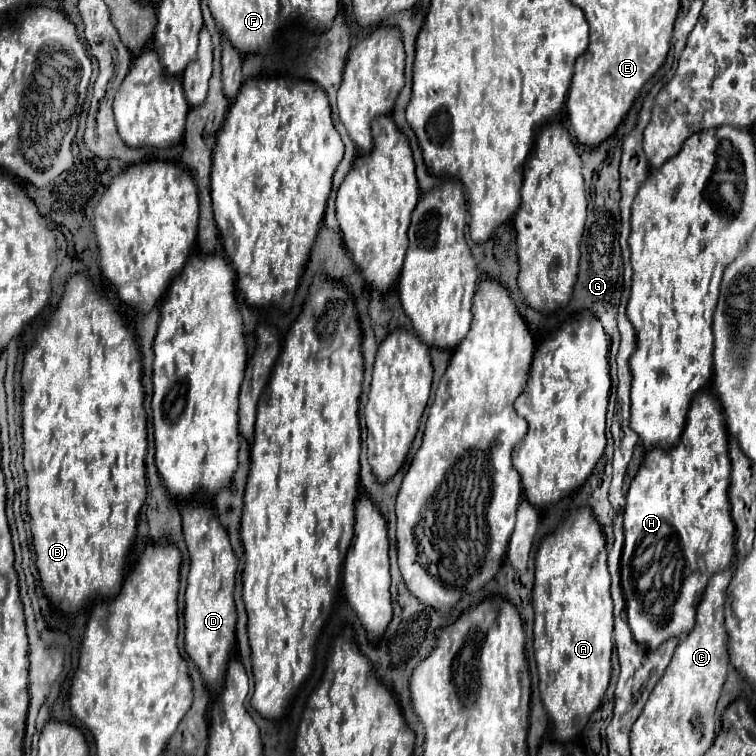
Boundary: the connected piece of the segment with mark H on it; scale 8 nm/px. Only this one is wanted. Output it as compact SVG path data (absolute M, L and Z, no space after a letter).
M699 391L687 413L687 423L675 447L653 447L631 481L623 511L623 555L621 555L621 587L627 603L627 621L637 643L657 649L671 637L683 637L695 623L695 609L709 579L731 565L735 557L733 535L735 525L729 515L729 475L731 461L727 455L727 429L723 409L713 391Z

